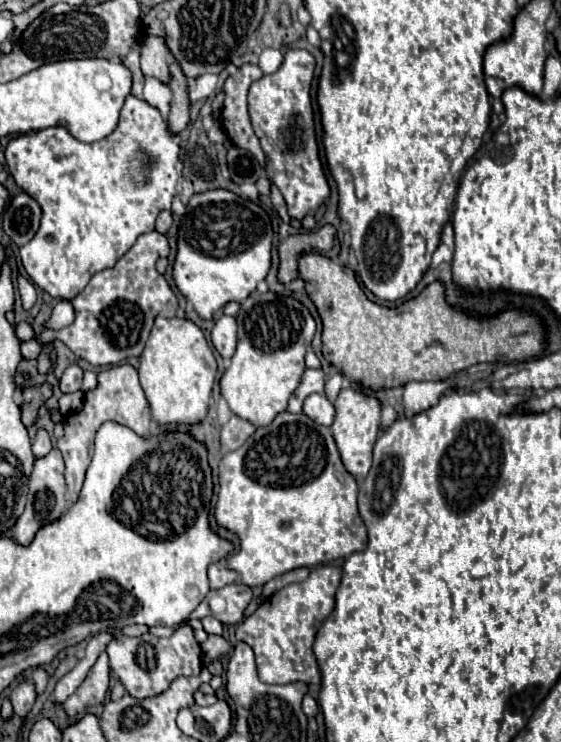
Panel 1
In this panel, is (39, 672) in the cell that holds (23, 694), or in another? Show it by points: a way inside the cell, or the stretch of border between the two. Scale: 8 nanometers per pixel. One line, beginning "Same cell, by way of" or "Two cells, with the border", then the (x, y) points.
Two cells, with the border (31, 679), (34, 682), (36, 695), (38, 696)

